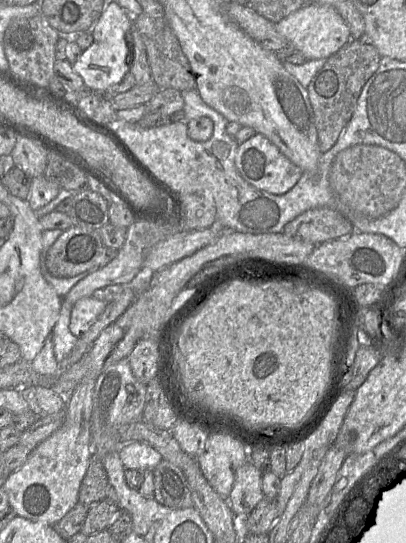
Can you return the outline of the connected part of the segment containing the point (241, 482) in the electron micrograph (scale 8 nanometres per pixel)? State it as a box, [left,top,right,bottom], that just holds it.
[227,461,264,521]

